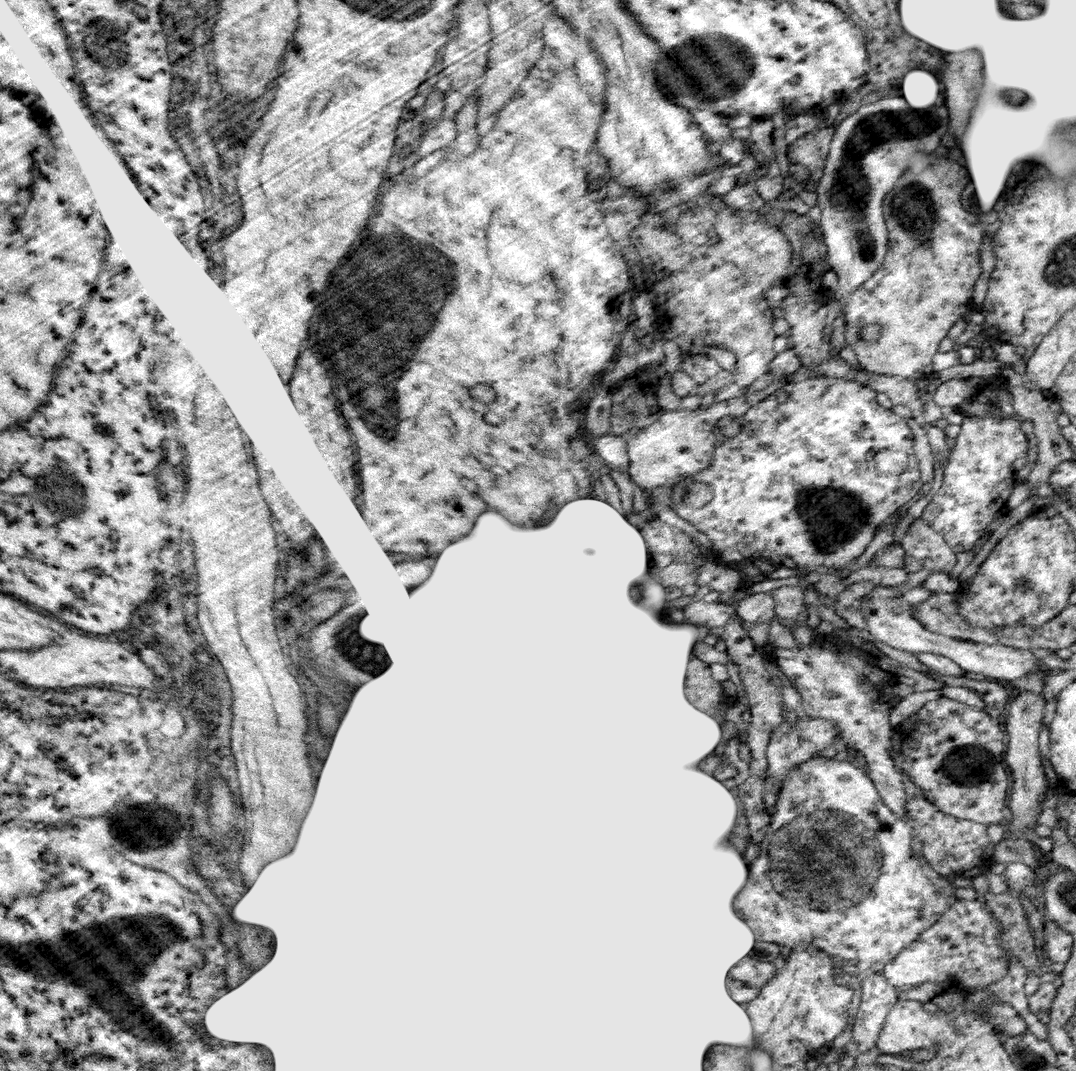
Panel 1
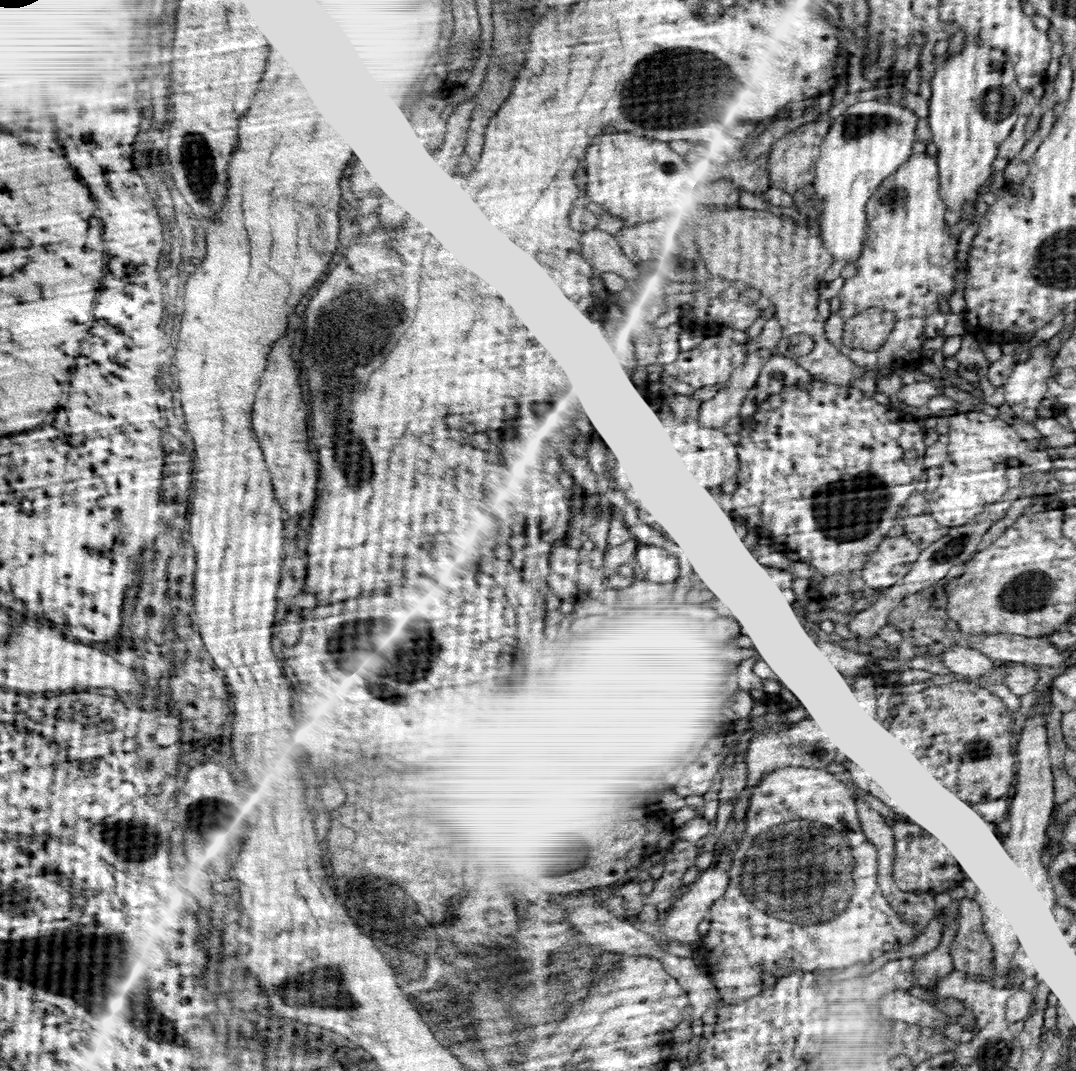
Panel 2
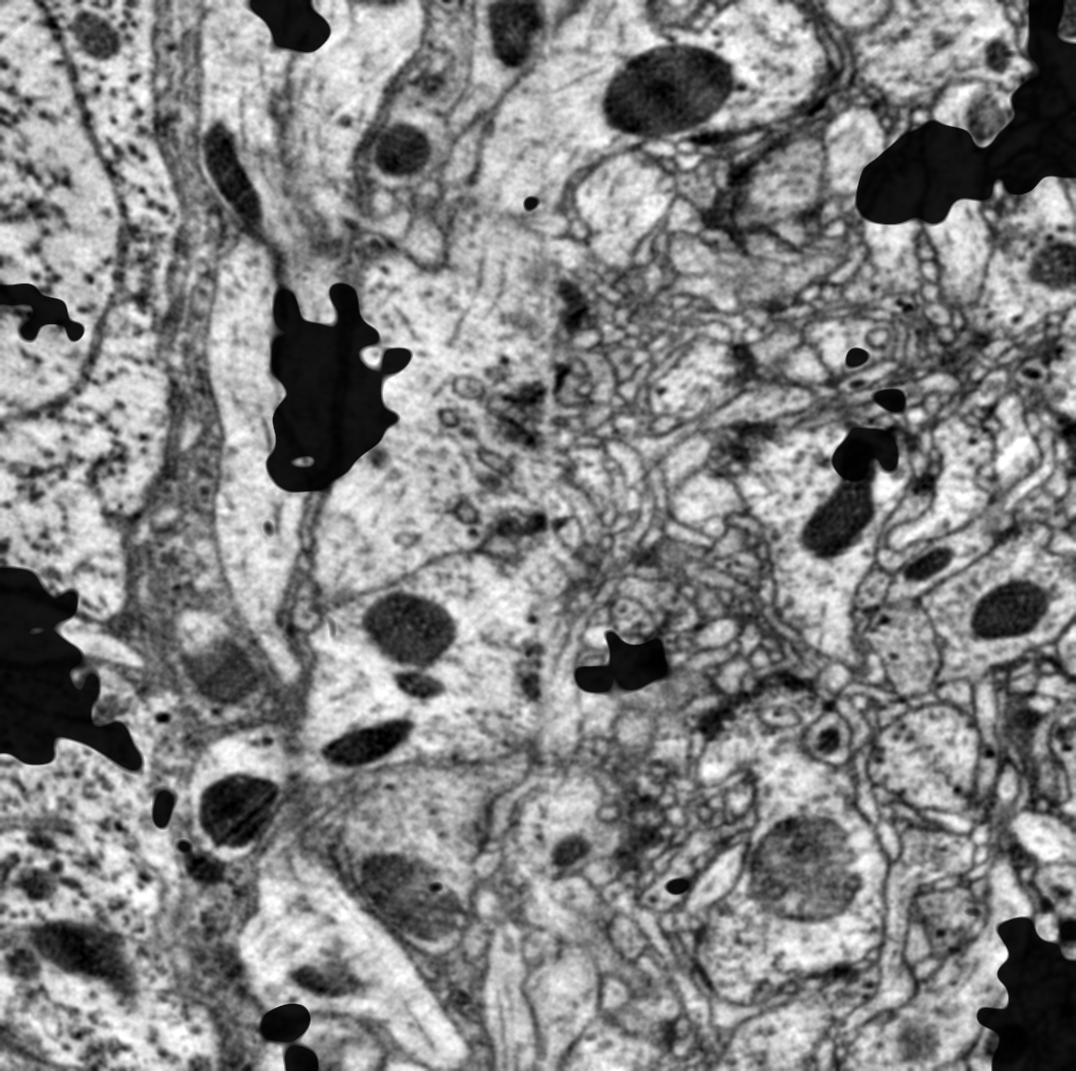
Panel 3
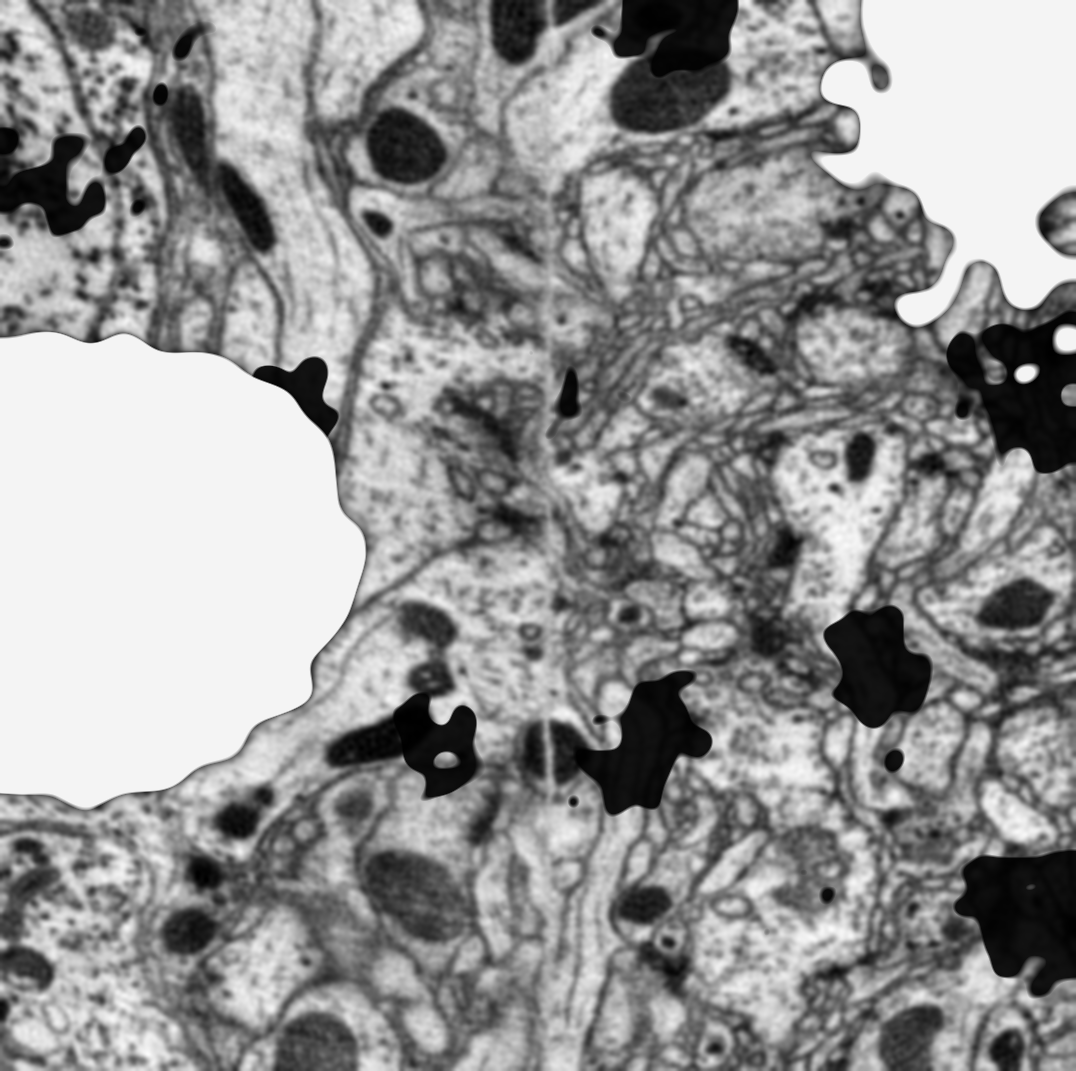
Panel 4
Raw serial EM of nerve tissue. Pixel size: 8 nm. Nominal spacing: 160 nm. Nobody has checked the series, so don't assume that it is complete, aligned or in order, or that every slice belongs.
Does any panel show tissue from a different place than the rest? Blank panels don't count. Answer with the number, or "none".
none

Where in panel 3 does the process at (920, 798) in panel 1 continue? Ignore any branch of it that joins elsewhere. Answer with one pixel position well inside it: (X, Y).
(928, 856)

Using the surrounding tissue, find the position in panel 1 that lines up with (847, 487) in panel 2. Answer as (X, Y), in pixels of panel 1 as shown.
(845, 496)

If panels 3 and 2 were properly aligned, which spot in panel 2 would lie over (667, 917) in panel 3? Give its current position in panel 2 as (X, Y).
(664, 916)

